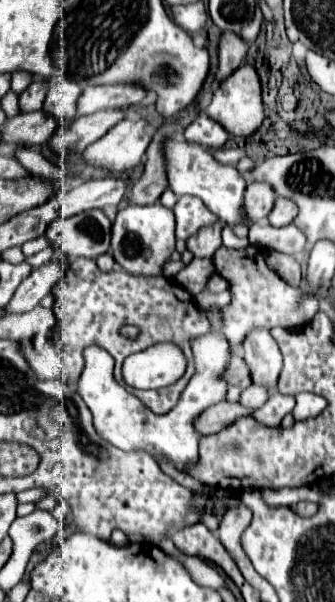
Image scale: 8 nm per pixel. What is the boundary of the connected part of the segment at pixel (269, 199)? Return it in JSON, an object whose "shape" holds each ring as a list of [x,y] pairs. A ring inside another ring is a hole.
{"shape":[[[249,183],[247,191],[245,191],[245,217],[251,223],[263,221],[269,213],[271,207],[275,203],[277,195],[275,191],[271,191],[269,183]]]}

